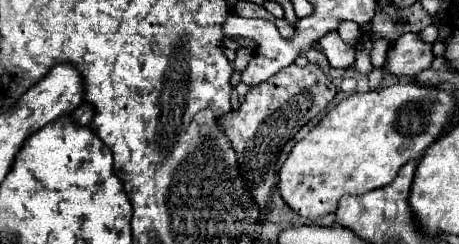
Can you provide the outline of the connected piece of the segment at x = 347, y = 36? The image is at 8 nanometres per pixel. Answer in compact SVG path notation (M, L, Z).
M342 20L340 24L338 24L338 32L340 32L340 36L342 36L342 40L344 42L348 42L348 44L356 44L358 42L358 38L360 38L360 26L356 24L356 22L348 22L348 20Z

